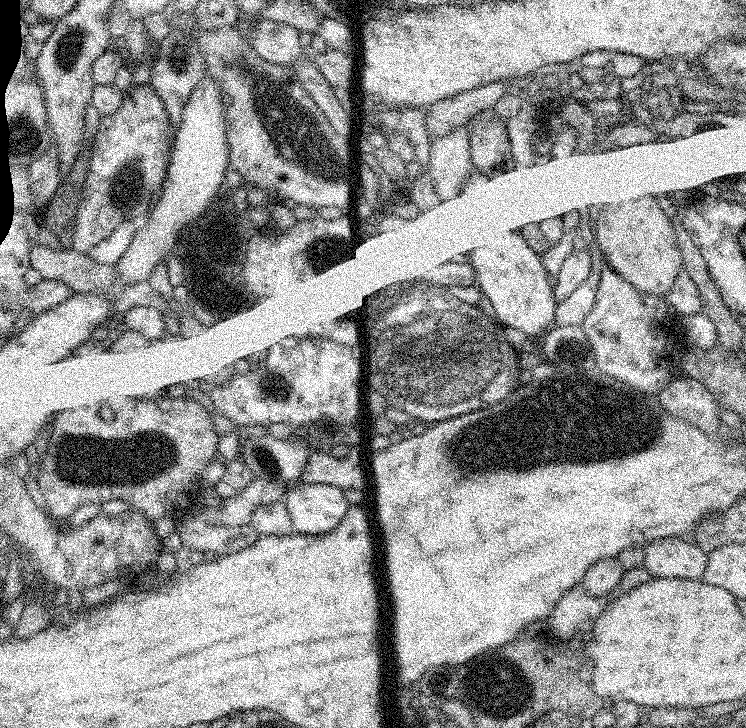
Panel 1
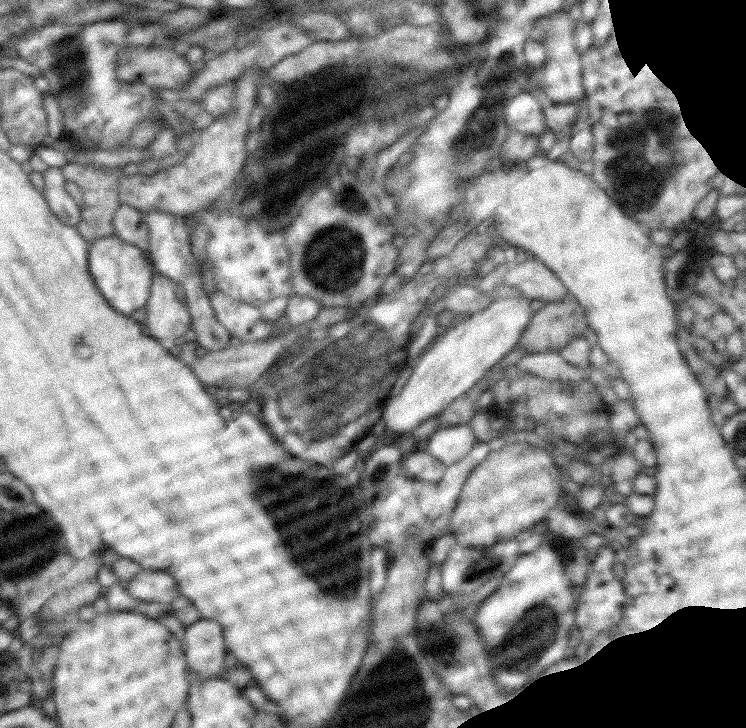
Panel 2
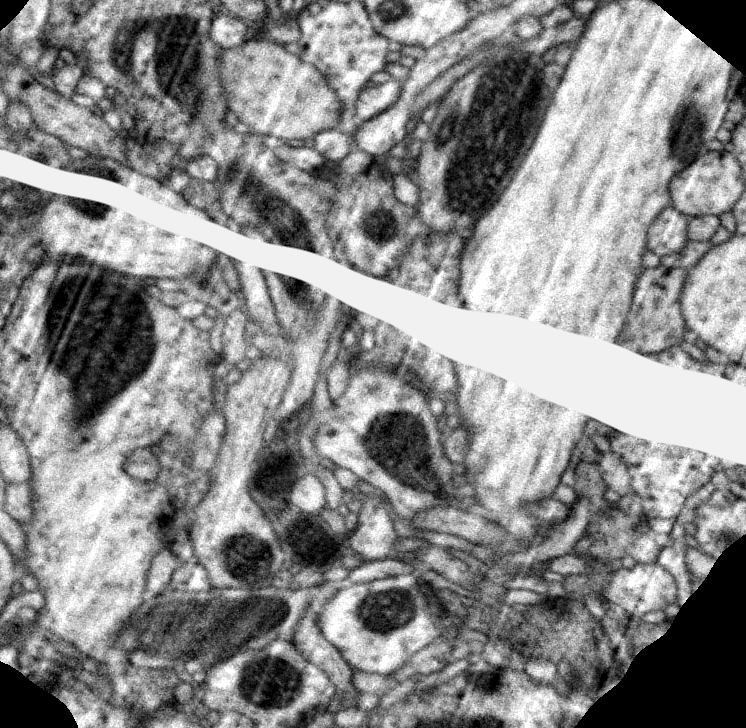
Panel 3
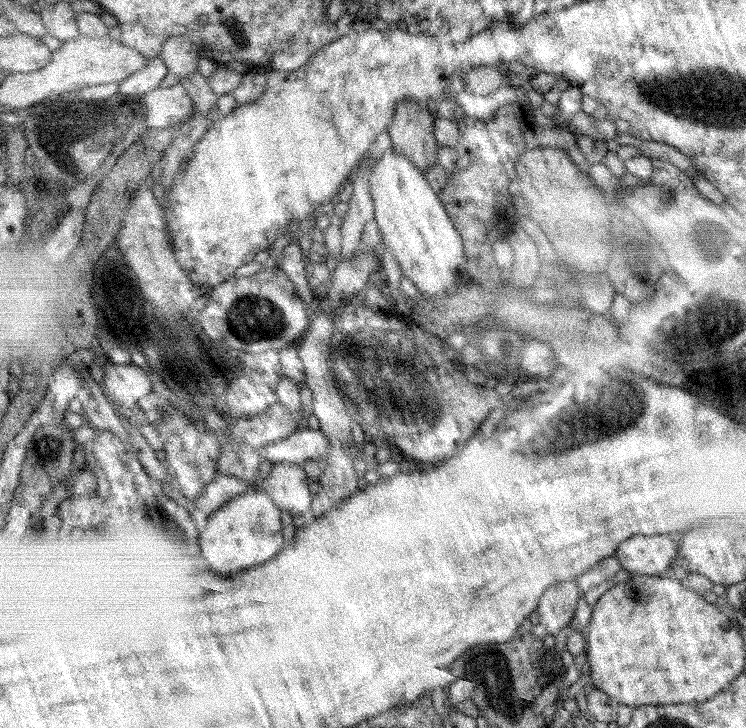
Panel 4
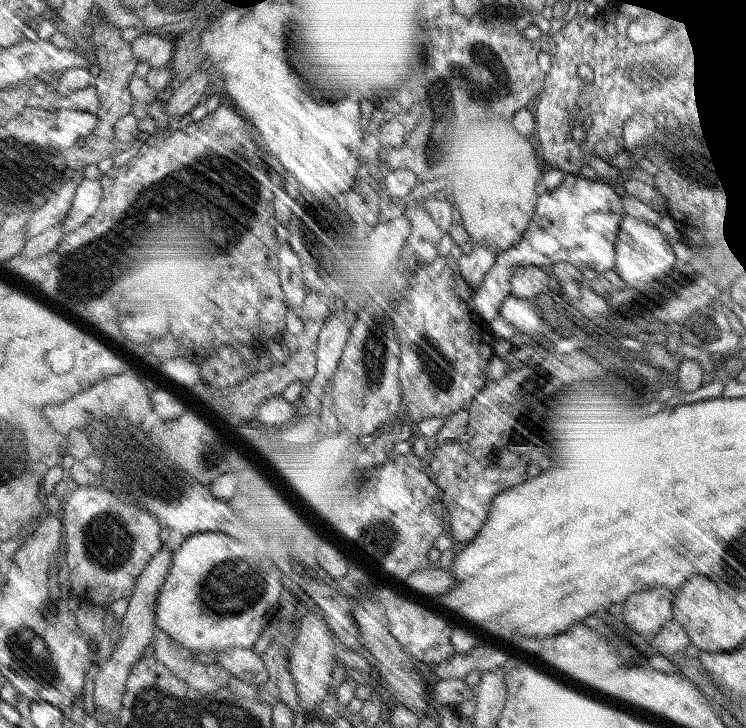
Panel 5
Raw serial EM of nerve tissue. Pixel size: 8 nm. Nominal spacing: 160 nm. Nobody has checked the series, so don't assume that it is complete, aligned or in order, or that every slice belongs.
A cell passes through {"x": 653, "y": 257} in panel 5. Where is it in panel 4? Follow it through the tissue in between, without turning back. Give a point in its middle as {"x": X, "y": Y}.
{"x": 703, "y": 244}

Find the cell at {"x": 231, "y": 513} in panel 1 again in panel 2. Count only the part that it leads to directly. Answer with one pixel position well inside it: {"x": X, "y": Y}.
{"x": 130, "y": 225}

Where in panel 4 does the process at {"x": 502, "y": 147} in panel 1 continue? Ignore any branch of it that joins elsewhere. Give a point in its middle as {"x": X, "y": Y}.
{"x": 412, "y": 130}

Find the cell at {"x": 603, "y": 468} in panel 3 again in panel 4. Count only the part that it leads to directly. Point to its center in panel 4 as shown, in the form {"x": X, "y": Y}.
{"x": 556, "y": 608}

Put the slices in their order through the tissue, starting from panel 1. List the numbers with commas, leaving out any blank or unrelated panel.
1, 2, 4, 3, 5

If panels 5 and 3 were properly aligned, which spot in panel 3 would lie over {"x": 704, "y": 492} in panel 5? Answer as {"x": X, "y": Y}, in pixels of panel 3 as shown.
{"x": 621, "y": 120}

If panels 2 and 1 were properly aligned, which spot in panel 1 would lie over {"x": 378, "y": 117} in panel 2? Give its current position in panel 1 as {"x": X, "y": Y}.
{"x": 219, "y": 177}

